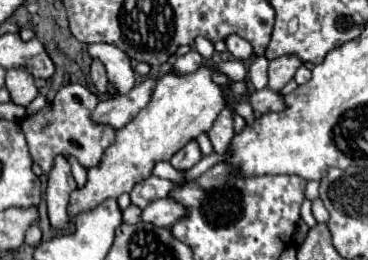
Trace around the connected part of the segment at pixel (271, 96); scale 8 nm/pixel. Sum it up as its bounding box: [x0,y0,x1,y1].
[250,87,286,113]

